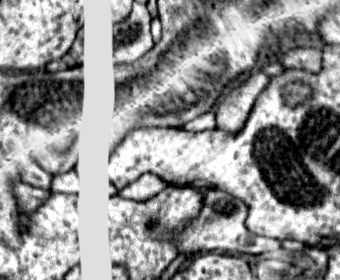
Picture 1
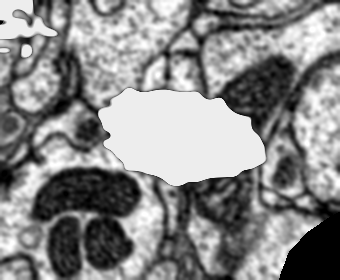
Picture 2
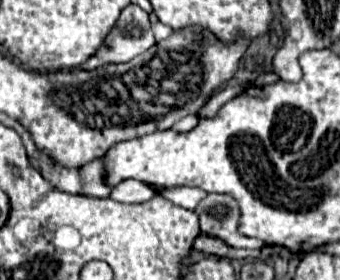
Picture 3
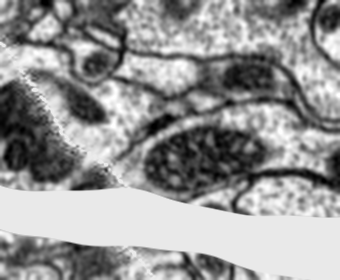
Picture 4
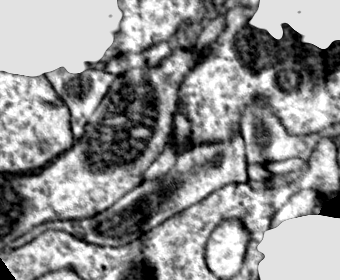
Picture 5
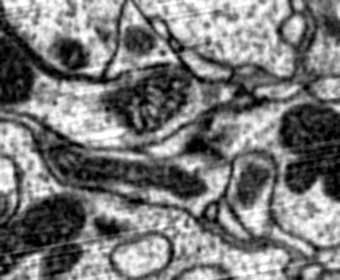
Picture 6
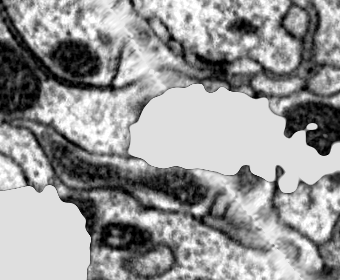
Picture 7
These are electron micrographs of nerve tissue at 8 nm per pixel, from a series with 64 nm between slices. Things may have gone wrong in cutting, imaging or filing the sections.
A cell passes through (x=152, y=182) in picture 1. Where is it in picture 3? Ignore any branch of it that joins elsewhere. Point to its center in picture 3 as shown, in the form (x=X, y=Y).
(x=132, y=191)

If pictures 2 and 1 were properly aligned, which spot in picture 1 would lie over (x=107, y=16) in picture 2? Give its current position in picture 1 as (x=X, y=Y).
(x=131, y=262)

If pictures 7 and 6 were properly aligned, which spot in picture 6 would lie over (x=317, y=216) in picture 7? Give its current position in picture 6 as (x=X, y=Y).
(x=322, y=222)

